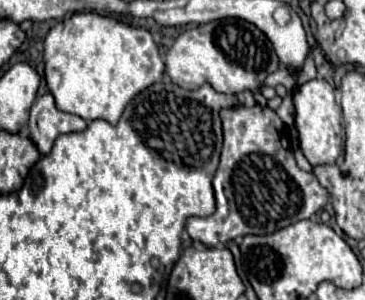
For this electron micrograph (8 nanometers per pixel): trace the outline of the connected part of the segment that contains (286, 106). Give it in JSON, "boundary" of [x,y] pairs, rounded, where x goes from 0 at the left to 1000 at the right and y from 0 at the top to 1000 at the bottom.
{"boundary":[[[792,303],[789,317],[775,330],[767,357],[756,367],[759,383],[795,423],[805,417],[805,347],[803,347],[803,307]]]}

